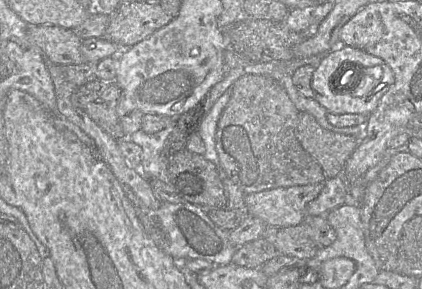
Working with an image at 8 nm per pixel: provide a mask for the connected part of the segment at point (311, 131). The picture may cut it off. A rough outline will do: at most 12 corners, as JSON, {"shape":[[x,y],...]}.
{"shape":[[299,112],[300,144],[326,178],[343,171],[358,144]]}

